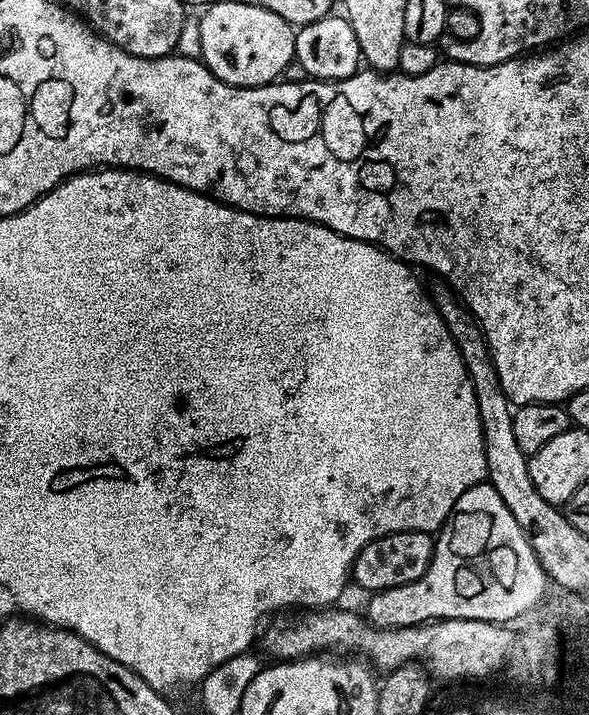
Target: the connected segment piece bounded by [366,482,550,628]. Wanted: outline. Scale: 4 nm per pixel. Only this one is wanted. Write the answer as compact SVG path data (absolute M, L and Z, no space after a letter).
M481 482L470 486L470 490L466 490L466 494L462 494L462 498L458 498L458 502L452 511L452 516L456 518L464 516L464 536L460 532L452 533L448 531L440 534L445 534L445 536L437 535L435 537L436 549L432 555L432 561L426 570L426 574L422 574L422 578L418 578L409 584L387 588L386 590L375 593L375 595L369 599L372 601L368 604L366 616L377 628L413 628L416 624L427 624L429 622L439 622L442 620L489 620L503 622L510 618L517 617L517 615L523 613L526 608L537 606L540 600L544 599L547 595L550 589L550 577L544 565L540 563L540 559L534 554L532 543L528 540L528 535L524 533L522 526L518 526L514 514L510 514L510 510L506 510L506 502L502 502L502 498L498 498L498 490L494 490L492 484Z

